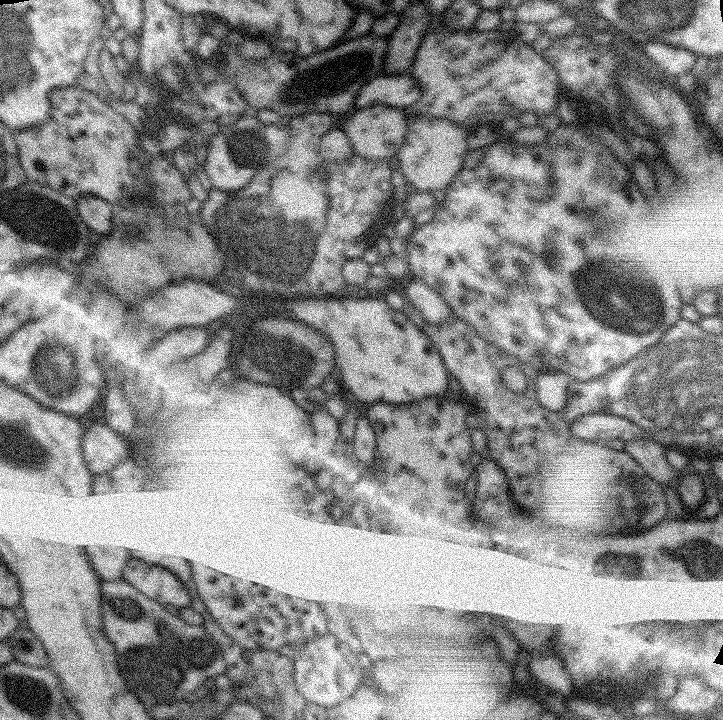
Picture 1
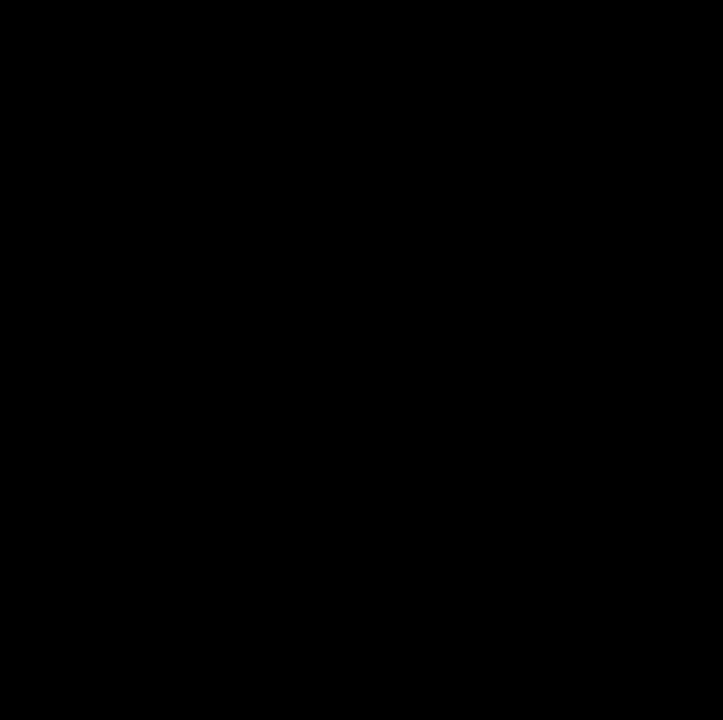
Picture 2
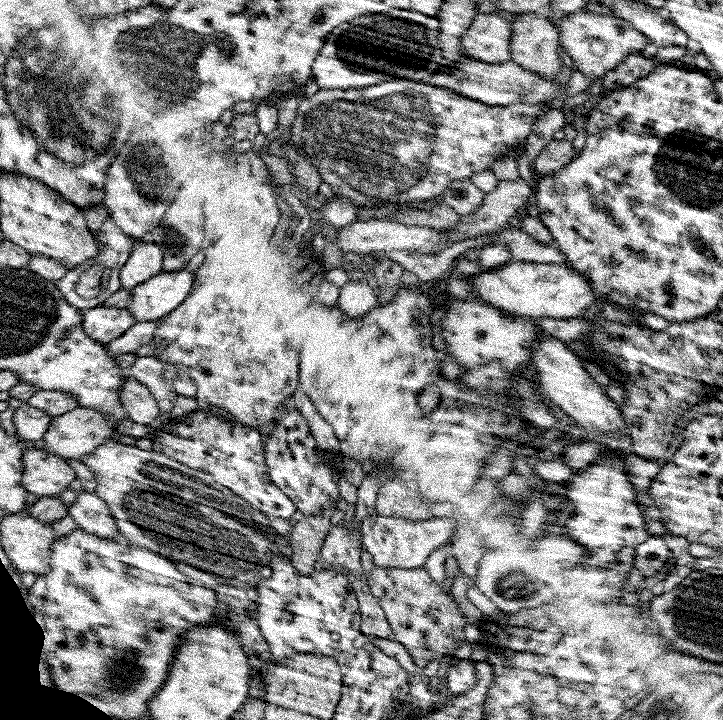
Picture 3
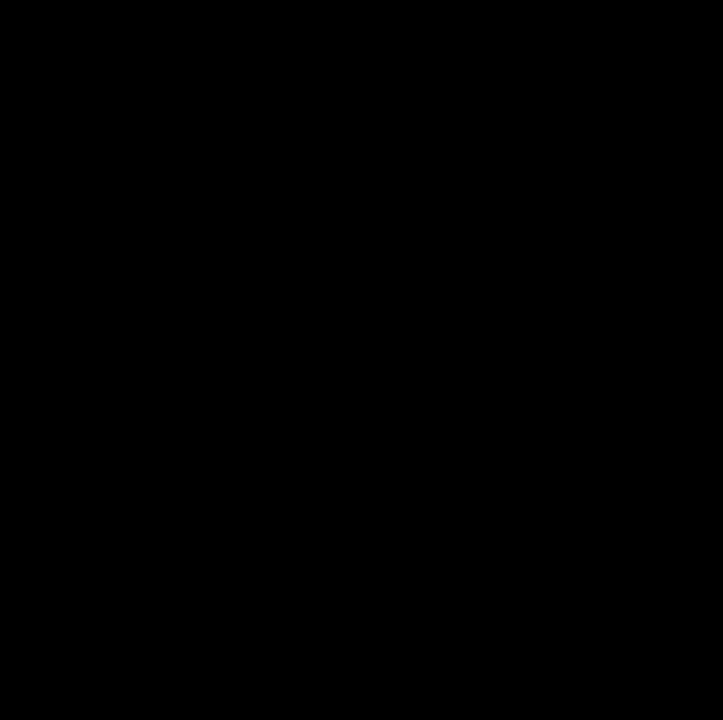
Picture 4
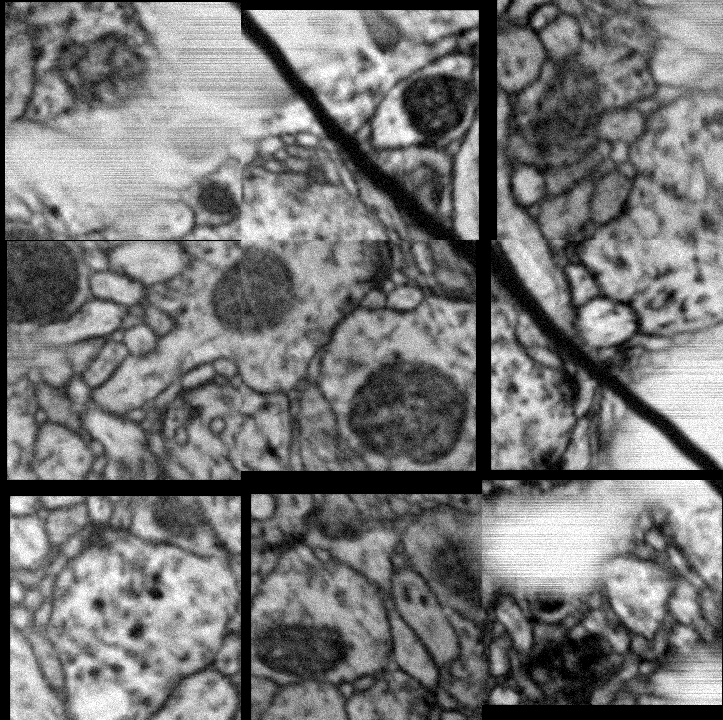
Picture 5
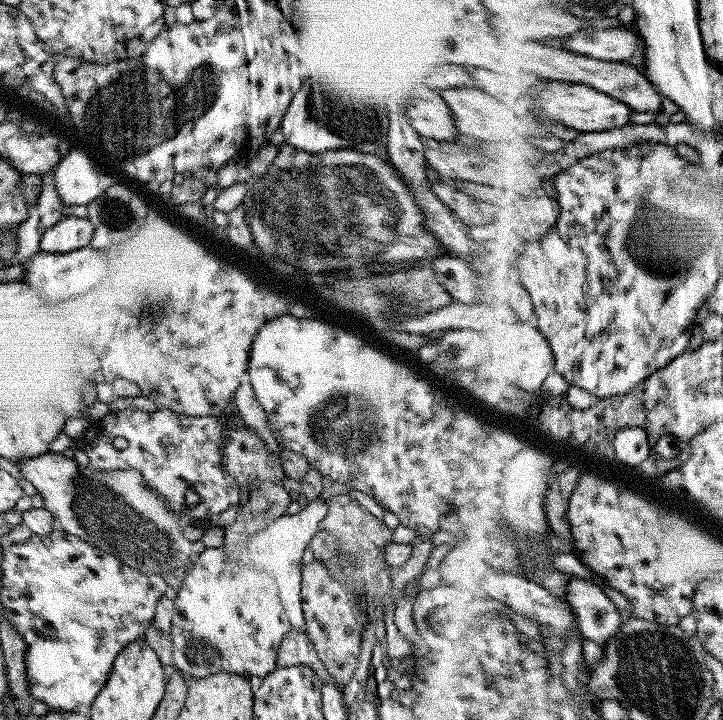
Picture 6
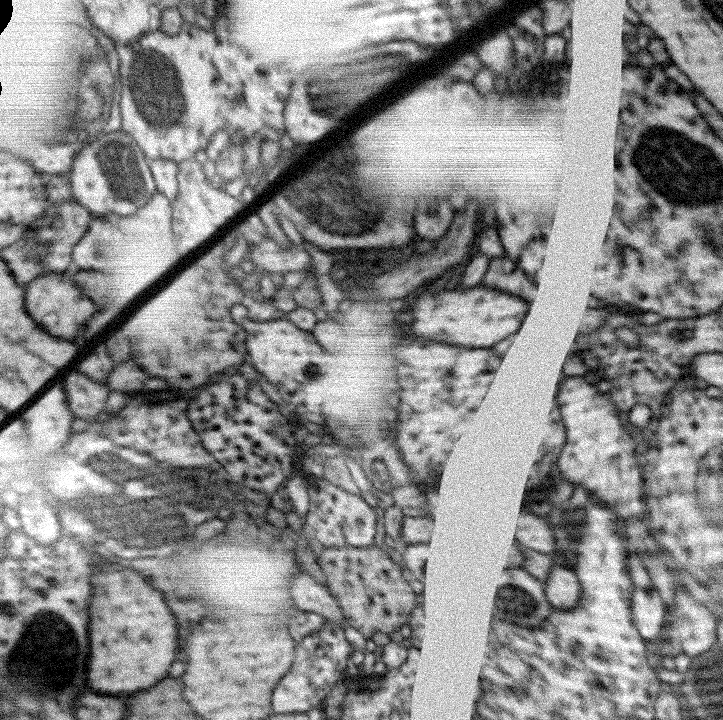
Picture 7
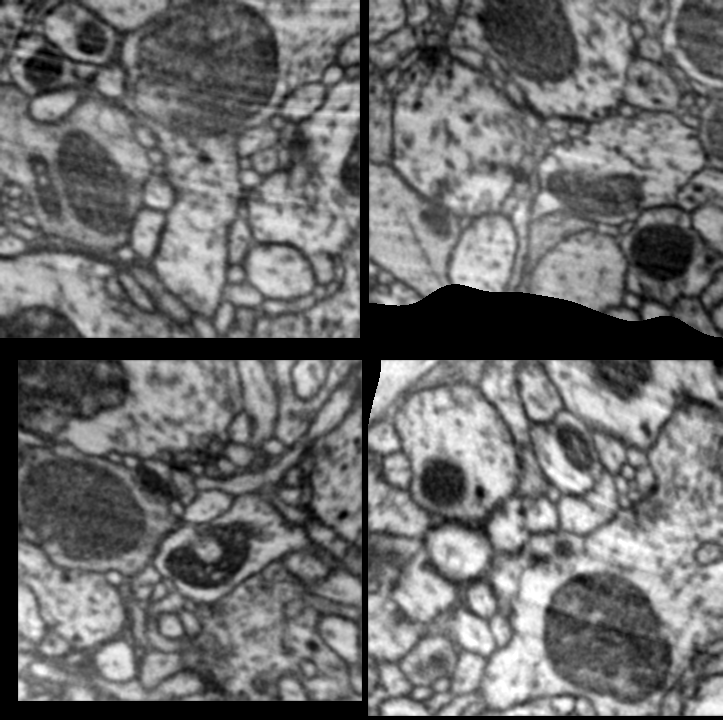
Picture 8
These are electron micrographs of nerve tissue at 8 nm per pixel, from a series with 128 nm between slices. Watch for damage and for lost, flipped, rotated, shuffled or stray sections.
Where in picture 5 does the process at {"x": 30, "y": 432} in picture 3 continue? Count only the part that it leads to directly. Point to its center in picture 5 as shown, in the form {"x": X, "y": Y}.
{"x": 53, "y": 360}

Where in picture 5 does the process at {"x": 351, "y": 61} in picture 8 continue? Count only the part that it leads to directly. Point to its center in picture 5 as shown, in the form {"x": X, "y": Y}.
{"x": 671, "y": 63}

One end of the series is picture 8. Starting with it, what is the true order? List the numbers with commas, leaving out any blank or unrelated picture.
8, 5, 6, 3, 7, 1

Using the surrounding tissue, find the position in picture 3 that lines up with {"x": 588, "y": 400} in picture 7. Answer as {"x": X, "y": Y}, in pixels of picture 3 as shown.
{"x": 590, "y": 396}

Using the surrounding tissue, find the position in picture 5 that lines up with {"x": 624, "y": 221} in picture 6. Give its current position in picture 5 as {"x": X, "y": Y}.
{"x": 694, "y": 180}

